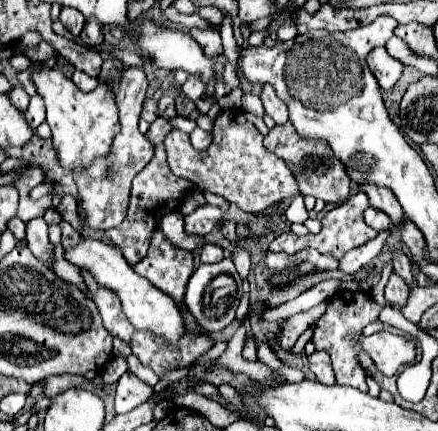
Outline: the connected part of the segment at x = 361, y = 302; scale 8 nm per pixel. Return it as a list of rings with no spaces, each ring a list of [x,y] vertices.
[[[338,292],[328,300],[328,310],[320,320],[316,320],[316,332],[312,336],[312,342],[316,344],[316,350],[326,350],[330,352],[332,358],[332,368],[336,374],[336,384],[352,386],[360,392],[368,392],[366,386],[366,374],[356,358],[358,348],[354,346],[356,334],[362,332],[364,326],[374,322],[378,318],[378,312],[382,310],[380,304],[376,304],[366,292]]]

